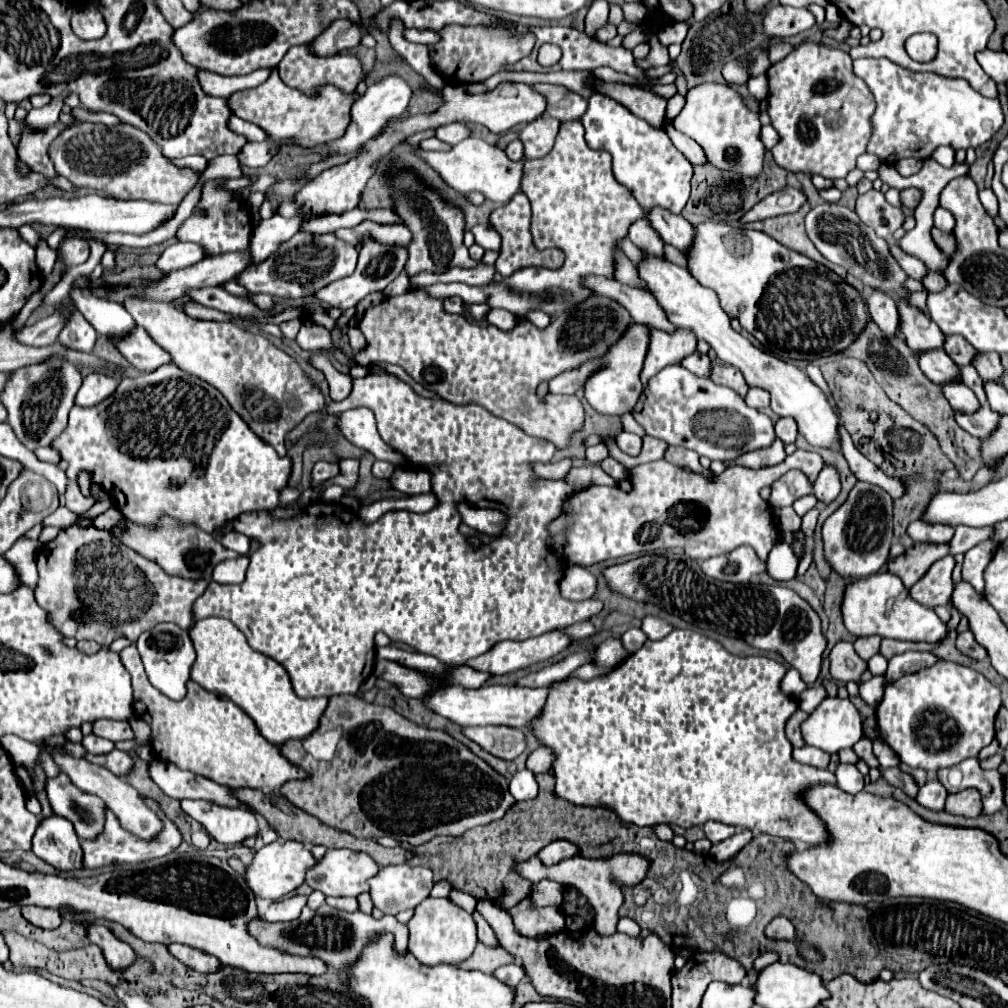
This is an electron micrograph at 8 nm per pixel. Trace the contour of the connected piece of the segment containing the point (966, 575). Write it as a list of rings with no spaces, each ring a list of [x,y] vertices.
[[[984,540],[970,548],[964,556],[964,566],[962,566],[962,578],[968,580],[978,592],[984,590],[984,568],[988,566],[990,558],[996,552],[996,542],[994,540]]]

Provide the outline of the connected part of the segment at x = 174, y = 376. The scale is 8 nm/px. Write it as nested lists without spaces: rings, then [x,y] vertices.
[[[164,364],[160,366],[158,370],[154,372],[148,372],[148,374],[140,374],[136,378],[124,378],[116,392],[112,394],[112,398],[108,396],[108,400],[102,400],[100,404],[92,406],[92,408],[80,408],[80,406],[74,406],[70,410],[70,420],[68,420],[68,426],[66,430],[50,444],[50,448],[54,448],[62,460],[68,462],[68,468],[66,468],[66,476],[68,476],[68,486],[66,486],[66,504],[70,508],[76,508],[74,512],[78,512],[78,474],[80,472],[88,472],[90,474],[90,482],[92,484],[98,484],[102,486],[108,494],[112,492],[112,498],[118,506],[118,510],[122,512],[124,518],[128,520],[134,520],[138,524],[156,524],[156,520],[162,516],[162,514],[168,514],[168,516],[174,516],[182,522],[192,522],[196,524],[198,528],[206,530],[208,534],[214,534],[216,532],[222,532],[222,528],[232,522],[234,518],[238,518],[240,514],[244,512],[250,512],[250,510],[262,510],[262,508],[276,508],[278,506],[278,496],[280,496],[280,490],[286,486],[288,482],[288,476],[290,476],[290,460],[288,456],[286,458],[280,458],[276,454],[276,450],[268,444],[264,444],[246,424],[244,420],[230,408],[230,404],[226,402],[226,398],[214,388],[210,386],[208,382],[196,378],[196,376],[190,376],[186,374],[184,370],[180,370],[178,366],[174,364]]]

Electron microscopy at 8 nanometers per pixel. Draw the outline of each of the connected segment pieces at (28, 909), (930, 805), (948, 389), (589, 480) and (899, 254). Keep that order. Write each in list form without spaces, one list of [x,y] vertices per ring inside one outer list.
[[[24,906],[24,908],[22,908],[22,916],[24,916],[30,924],[34,924],[34,926],[38,926],[38,928],[48,928],[48,930],[56,928],[56,926],[62,922],[60,912],[54,910],[54,908]]]
[[[930,778],[918,792],[918,798],[916,802],[920,806],[924,806],[926,810],[944,810],[944,800],[946,800],[948,792],[944,790],[944,786],[936,780],[936,778]]]
[[[952,380],[952,382],[944,384],[942,392],[956,412],[968,412],[970,414],[970,412],[976,412],[976,408],[980,408],[974,392],[962,380]]]
[[[586,464],[580,468],[572,468],[568,474],[568,484],[572,484],[572,488],[590,486],[590,484],[618,488],[618,482],[614,478],[610,478],[608,474],[604,474],[604,470],[598,464]]]
[[[890,240],[890,252],[892,252],[892,256],[896,258],[896,262],[900,264],[900,268],[904,268],[904,272],[906,272],[910,278],[922,280],[922,276],[928,272],[922,260],[906,254],[906,252],[904,252],[896,242],[892,242],[892,240]]]

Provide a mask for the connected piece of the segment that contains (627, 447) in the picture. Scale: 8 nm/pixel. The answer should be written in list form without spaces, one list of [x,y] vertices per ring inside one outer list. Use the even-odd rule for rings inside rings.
[[[620,432],[618,438],[616,438],[618,446],[622,452],[630,454],[630,456],[638,456],[640,452],[640,446],[642,446],[642,438],[636,436],[636,434],[630,434],[630,432]]]

